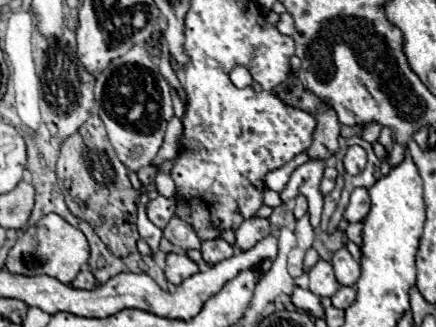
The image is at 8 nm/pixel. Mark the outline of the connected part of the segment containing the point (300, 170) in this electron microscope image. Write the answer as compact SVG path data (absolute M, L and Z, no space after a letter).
M310 160L302 166L298 166L286 188L280 192L280 198L286 202L290 198L296 198L298 194L304 194L310 200L310 222L316 228L316 232L320 232L320 216L322 216L322 206L324 206L324 198L320 196L320 180L322 180L322 172L324 172L324 160Z

